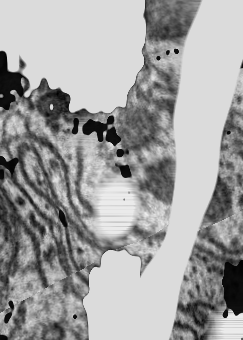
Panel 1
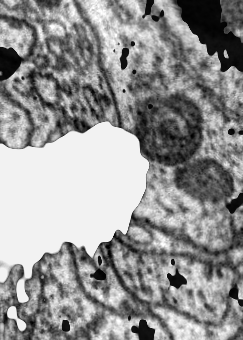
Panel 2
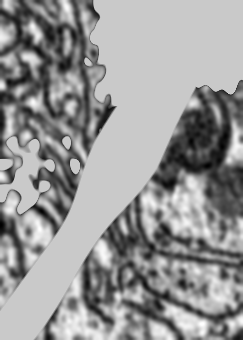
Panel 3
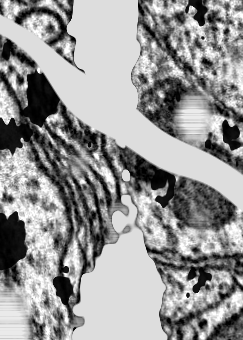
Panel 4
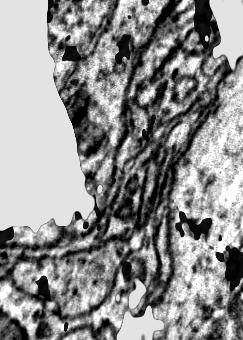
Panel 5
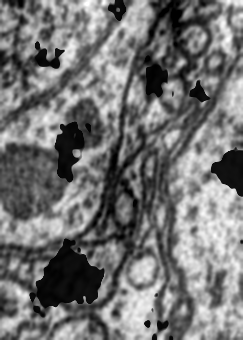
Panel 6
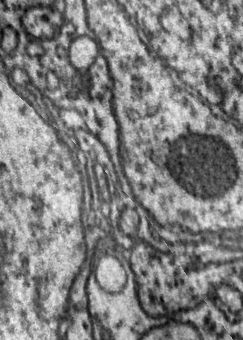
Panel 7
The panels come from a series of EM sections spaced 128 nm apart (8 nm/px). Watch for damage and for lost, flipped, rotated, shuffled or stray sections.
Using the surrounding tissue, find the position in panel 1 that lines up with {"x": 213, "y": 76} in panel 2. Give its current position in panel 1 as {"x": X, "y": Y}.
{"x": 162, "y": 71}

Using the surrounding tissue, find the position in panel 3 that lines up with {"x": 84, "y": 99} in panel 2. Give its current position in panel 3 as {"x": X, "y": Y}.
{"x": 53, "y": 99}

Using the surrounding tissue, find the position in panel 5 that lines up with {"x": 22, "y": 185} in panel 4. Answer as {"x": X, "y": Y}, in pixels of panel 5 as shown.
{"x": 213, "y": 172}

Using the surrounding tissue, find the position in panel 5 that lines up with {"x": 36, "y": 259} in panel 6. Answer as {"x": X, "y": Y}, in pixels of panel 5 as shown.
{"x": 34, "y": 256}

